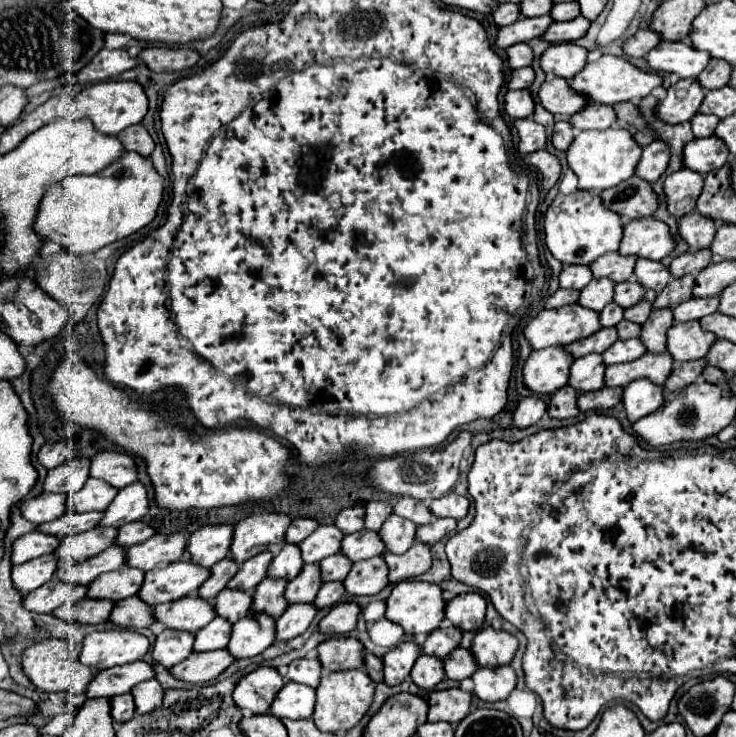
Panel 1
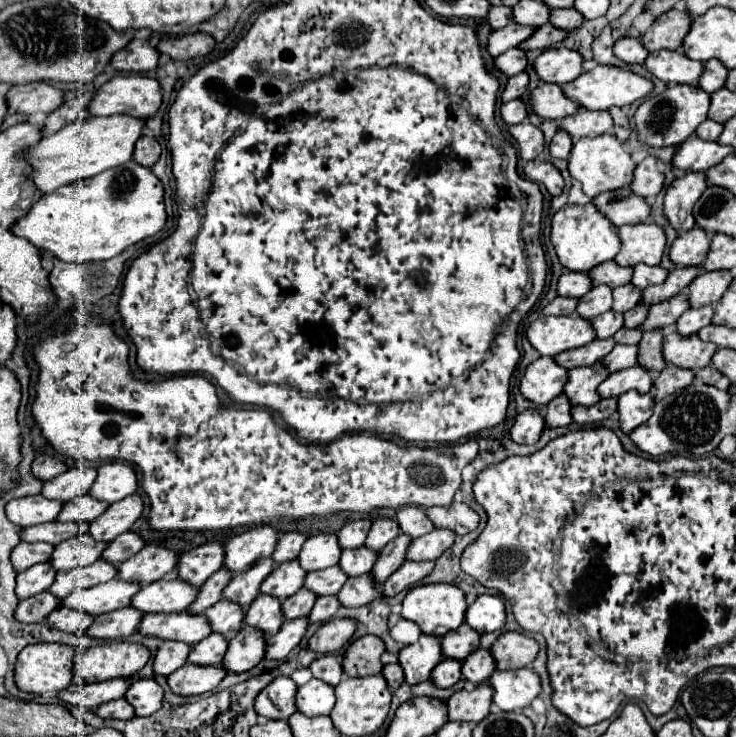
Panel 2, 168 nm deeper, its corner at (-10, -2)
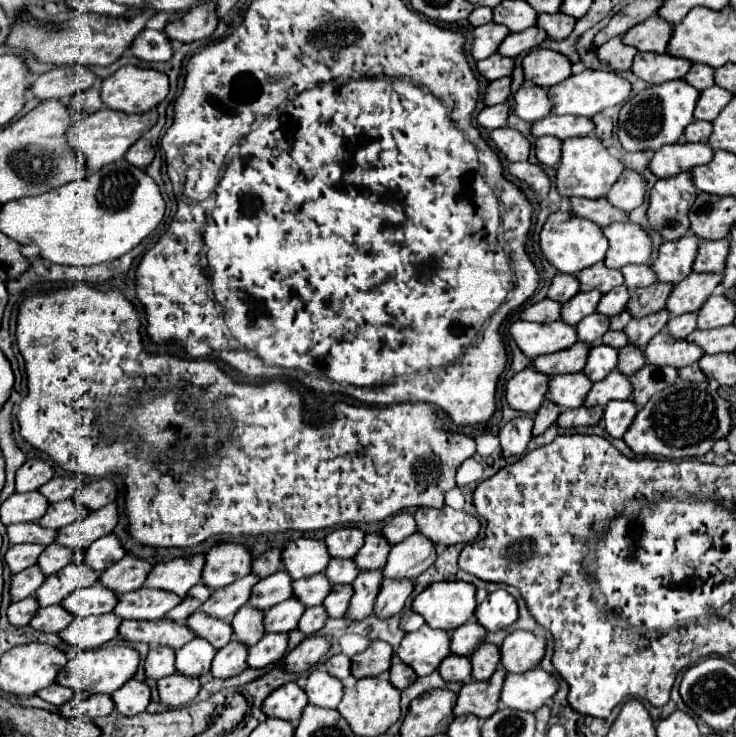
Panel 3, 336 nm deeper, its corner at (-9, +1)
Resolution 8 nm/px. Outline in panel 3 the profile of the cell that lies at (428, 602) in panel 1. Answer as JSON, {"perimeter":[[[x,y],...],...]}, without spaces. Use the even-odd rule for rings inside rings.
{"perimeter":[[[456,580],[434,582],[414,598],[412,608],[424,616],[428,626],[452,632],[474,616],[476,586]]]}

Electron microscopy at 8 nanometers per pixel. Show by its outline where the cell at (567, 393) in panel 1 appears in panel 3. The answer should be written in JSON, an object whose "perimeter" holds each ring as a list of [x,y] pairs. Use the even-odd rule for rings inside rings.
{"perimeter":[[[548,400],[538,408],[536,418],[534,418],[534,428],[532,428],[532,436],[542,434],[548,426],[552,426],[556,422],[556,418],[560,416],[560,408],[556,404],[550,404]]]}

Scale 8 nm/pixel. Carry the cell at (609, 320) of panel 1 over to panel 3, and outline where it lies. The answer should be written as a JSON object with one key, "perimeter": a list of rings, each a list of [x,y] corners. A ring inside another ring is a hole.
{"perimeter":[[[594,312],[594,314],[586,316],[582,322],[578,322],[578,326],[576,326],[578,340],[584,344],[594,344],[608,332],[608,326],[610,326],[610,318]]]}

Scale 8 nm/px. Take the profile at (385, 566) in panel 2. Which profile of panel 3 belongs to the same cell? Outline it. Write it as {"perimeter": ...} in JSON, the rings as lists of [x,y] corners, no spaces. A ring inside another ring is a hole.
{"perimeter":[[[382,570],[366,572],[366,576],[358,576],[352,582],[354,596],[352,596],[350,606],[346,610],[346,618],[348,620],[360,622],[360,620],[364,620],[366,616],[372,614],[372,606],[374,606],[374,600],[378,596],[380,582],[382,582]]]}

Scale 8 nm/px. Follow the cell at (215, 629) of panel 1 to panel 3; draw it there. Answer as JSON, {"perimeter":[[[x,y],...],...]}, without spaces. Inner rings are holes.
{"perimeter":[[[194,638],[182,650],[176,652],[176,672],[188,678],[202,678],[210,672],[214,654],[214,648],[210,648],[206,640]]]}

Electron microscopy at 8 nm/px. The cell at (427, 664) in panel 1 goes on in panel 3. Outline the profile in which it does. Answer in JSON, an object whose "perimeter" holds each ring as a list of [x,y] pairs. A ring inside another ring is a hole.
{"perimeter":[[[452,654],[446,660],[442,660],[442,664],[438,666],[438,672],[446,682],[466,682],[472,674],[472,662],[468,656]]]}

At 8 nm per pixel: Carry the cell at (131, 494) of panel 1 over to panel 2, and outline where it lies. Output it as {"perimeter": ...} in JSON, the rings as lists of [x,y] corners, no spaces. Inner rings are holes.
{"perimeter":[[[139,493],[129,495],[127,499],[113,503],[107,507],[107,511],[103,515],[99,515],[91,525],[89,525],[89,533],[93,539],[97,541],[113,541],[115,537],[119,537],[121,533],[129,531],[133,527],[133,523],[141,517],[143,513],[143,499]]]}

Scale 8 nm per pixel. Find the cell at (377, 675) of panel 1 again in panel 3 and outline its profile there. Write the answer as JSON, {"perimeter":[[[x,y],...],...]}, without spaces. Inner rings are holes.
{"perimeter":[[[404,662],[400,664],[392,664],[390,668],[390,682],[398,688],[398,690],[406,690],[418,676],[414,674],[414,670],[410,666],[406,666]]]}

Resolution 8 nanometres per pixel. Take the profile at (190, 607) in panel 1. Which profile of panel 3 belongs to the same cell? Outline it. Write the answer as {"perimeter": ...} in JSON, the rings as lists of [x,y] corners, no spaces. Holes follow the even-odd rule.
{"perimeter":[[[124,620],[118,632],[126,642],[160,644],[174,650],[182,648],[186,642],[194,638],[194,634],[188,628],[184,628],[184,624],[174,624],[170,620],[152,620],[152,622]]]}

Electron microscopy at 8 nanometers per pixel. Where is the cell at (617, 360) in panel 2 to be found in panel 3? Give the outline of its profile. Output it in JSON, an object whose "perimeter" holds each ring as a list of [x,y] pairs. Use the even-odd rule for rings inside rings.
{"perimeter":[[[598,344],[598,346],[590,348],[588,360],[586,360],[586,366],[582,372],[586,372],[586,376],[592,382],[598,382],[616,368],[616,362],[618,362],[618,350],[612,346],[606,346],[606,344]]]}

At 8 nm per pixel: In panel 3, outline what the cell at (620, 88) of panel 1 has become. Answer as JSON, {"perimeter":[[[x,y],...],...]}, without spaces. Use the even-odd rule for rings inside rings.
{"perimeter":[[[582,70],[580,74],[568,76],[562,84],[548,88],[548,98],[552,100],[552,114],[572,114],[572,116],[586,116],[592,118],[594,114],[602,112],[604,108],[616,106],[630,96],[630,82],[620,78],[608,70]]]}

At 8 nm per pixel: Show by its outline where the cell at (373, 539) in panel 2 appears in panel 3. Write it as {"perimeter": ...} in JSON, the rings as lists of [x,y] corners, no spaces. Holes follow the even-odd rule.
{"perimeter":[[[368,534],[362,550],[354,558],[358,570],[360,572],[368,572],[368,570],[380,570],[380,568],[384,568],[390,548],[392,546],[386,544],[386,540],[382,540],[380,534]]]}

